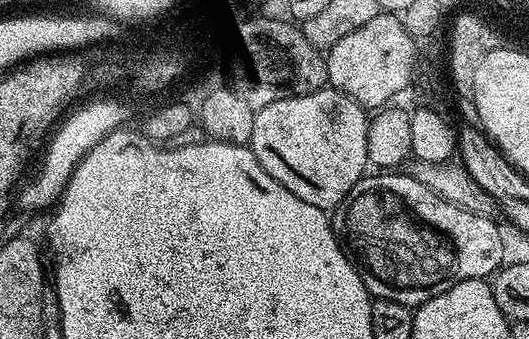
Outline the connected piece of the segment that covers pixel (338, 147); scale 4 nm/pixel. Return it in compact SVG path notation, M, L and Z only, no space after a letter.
M324 87L319 92L312 94L304 94L303 96L293 96L292 98L284 98L272 102L268 106L257 109L254 114L254 125L252 126L252 134L248 141L248 147L254 156L260 162L260 166L264 166L264 170L268 170L268 174L272 174L272 178L276 178L276 182L280 182L280 186L284 186L288 190L292 190L292 194L296 194L296 198L304 198L304 202L308 202L312 206L323 210L331 210L343 203L349 197L350 192L356 186L356 182L362 179L368 168L366 158L366 125L368 123L367 109L357 104L350 96L345 96L339 92L337 88Z

